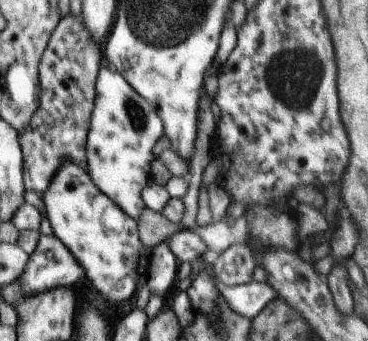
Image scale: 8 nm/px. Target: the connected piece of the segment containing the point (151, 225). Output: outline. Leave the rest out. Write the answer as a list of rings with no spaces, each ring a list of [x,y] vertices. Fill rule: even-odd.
[[[149,208],[142,209],[137,222],[137,235],[147,254],[169,236],[182,230],[181,223],[170,222],[162,213],[151,211]]]

